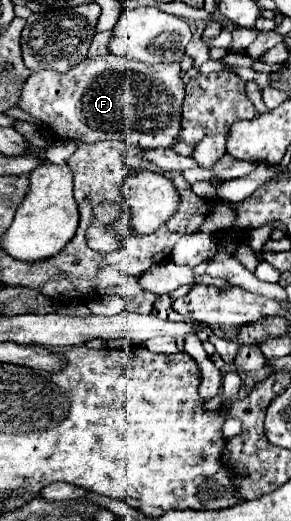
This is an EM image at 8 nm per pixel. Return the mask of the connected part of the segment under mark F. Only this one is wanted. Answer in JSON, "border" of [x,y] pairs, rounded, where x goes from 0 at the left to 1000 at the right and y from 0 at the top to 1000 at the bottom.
{"border":[[[364,104],[344,111],[296,111],[234,138],[137,134],[96,146],[76,165],[62,207],[103,219],[137,242],[158,242],[199,269],[337,273],[426,269],[481,284],[591,284],[612,273],[619,223],[632,192],[632,157],[619,150],[619,123],[495,123],[454,111]]]}

